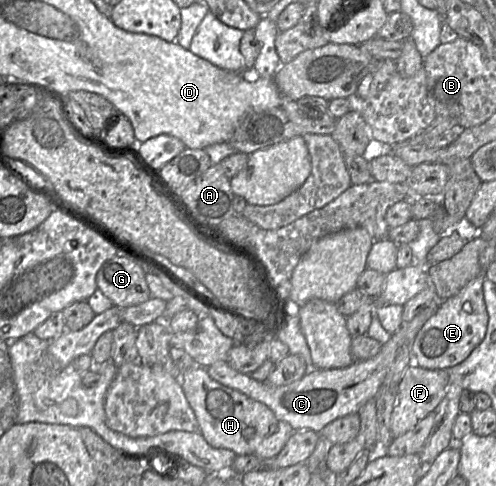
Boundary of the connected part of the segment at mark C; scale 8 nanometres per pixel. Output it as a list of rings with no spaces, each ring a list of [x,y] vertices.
[[[437,301],[410,322],[403,323],[374,357],[355,361],[342,369],[310,369],[300,380],[289,385],[276,387],[257,381],[249,374],[236,371],[227,362],[217,362],[207,367],[207,371],[210,377],[220,384],[265,404],[278,420],[287,422],[295,431],[313,430],[320,433],[329,423],[358,413],[368,400],[375,398],[399,350],[405,344],[412,344],[419,330],[436,313],[439,303],[440,301]]]

